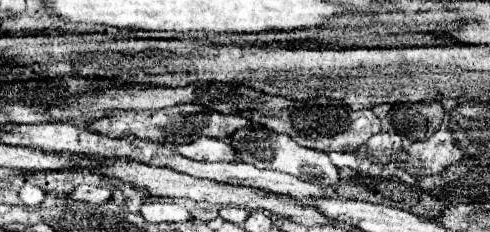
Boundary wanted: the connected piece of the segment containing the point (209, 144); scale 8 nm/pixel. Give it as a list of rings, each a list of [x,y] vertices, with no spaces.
[[[199,138],[191,144],[177,146],[177,150],[197,162],[237,162],[237,152],[231,144],[215,138]]]

